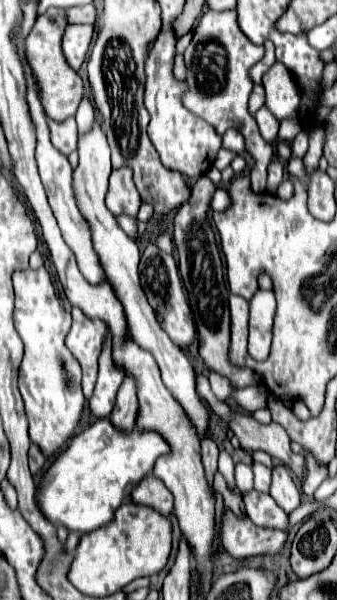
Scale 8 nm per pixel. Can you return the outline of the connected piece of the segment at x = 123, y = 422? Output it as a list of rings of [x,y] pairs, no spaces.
[[[126,378],[118,390],[118,400],[110,414],[110,420],[114,422],[114,426],[122,430],[132,430],[136,426],[136,418],[138,418],[138,388],[134,378]]]

